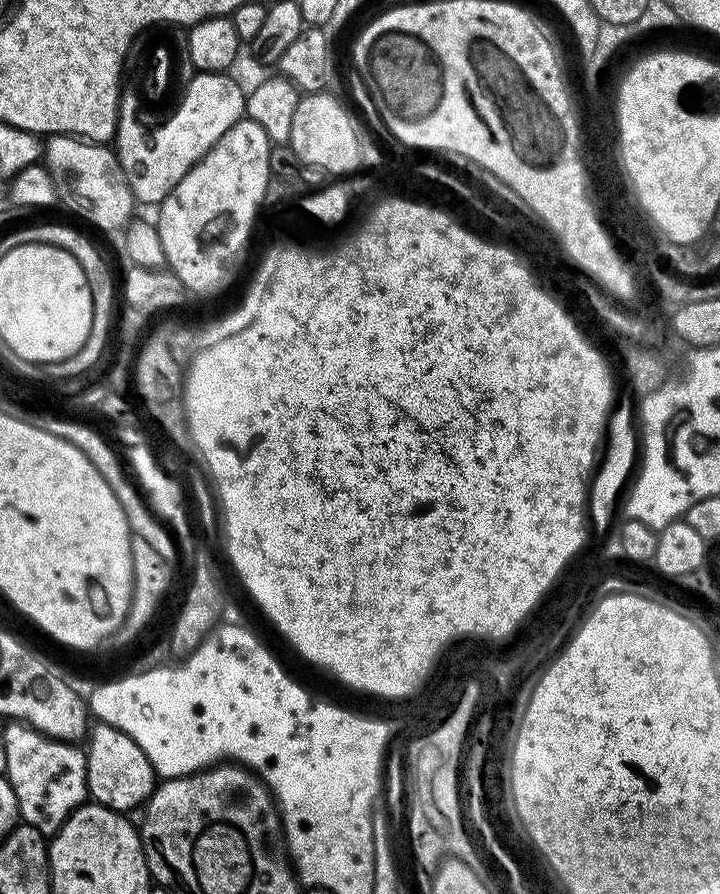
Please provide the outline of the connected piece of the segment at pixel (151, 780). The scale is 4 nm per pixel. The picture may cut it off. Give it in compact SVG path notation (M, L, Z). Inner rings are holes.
M99 722L91 725L86 736L86 755L88 795L95 803L102 804L105 808L128 814L131 808L139 809L156 788L158 783L156 771L154 766L150 766L146 754L142 754L138 742L134 742L134 738L122 734L122 730L114 726Z

